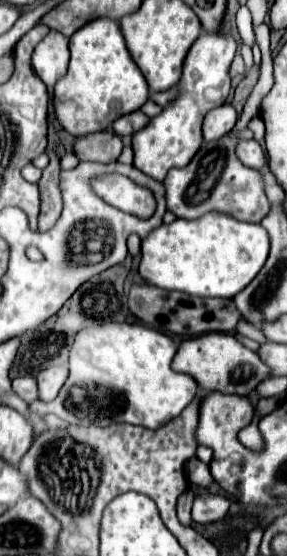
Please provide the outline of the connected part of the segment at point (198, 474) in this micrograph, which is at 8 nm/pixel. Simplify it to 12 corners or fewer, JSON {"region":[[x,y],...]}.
{"region":[[197,457],[189,459],[185,473],[189,483],[209,487],[209,467]]}

